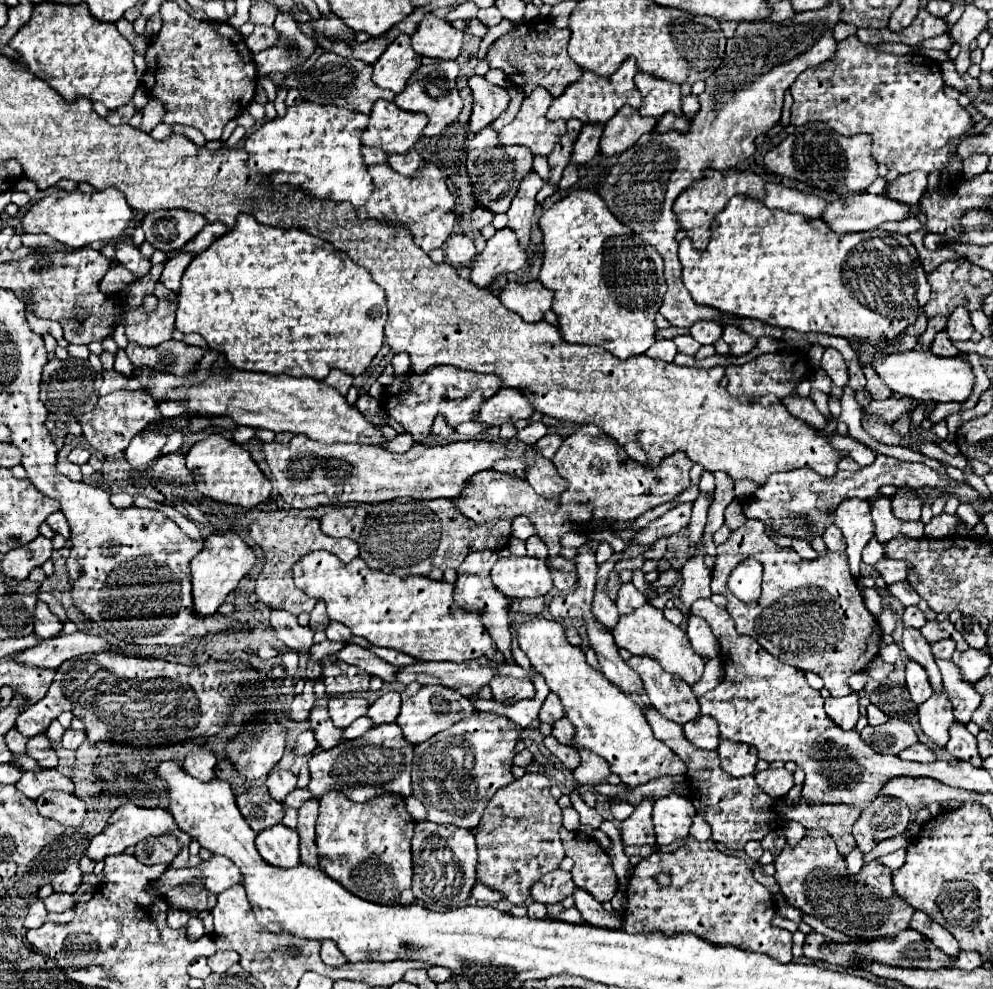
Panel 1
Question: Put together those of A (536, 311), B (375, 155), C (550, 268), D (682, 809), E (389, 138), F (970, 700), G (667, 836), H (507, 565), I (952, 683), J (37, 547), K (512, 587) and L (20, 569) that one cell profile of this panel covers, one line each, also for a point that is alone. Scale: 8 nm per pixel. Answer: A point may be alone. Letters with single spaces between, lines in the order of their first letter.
A
B
C
D G
E
F I
H K
J L

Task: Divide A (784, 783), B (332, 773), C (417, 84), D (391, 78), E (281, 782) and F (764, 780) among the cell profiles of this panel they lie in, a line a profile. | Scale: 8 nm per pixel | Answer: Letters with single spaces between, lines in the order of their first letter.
A F
B
C
D
E

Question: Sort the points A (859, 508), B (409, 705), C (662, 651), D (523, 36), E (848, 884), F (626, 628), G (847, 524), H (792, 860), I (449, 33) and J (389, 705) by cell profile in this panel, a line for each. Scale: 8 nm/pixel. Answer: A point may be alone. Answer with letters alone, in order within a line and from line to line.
A G
B
C F
D
E H
I
J

